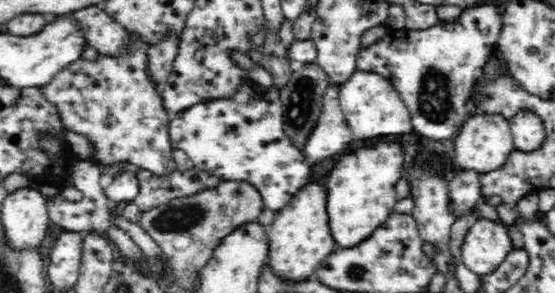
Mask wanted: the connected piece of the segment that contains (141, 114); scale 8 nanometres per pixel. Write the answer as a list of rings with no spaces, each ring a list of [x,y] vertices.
[[[133,34],[129,53],[123,57],[100,55],[96,62],[73,61],[43,86],[44,99],[59,111],[66,131],[83,135],[92,143],[91,161],[98,165],[126,162],[155,174],[176,169],[169,134],[171,113],[163,106],[160,90],[148,71],[149,45]]]

